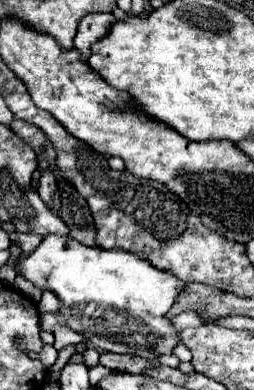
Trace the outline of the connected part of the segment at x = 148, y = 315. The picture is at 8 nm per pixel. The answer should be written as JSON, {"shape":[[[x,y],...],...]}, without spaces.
{"shape":[[[46,236],[26,260],[16,262],[16,270],[42,290],[54,292],[68,326],[100,352],[110,350],[158,360],[164,354],[172,354],[180,342],[178,332],[164,314],[182,294],[184,282],[170,270],[158,270],[132,252],[122,248],[102,250],[64,236]]]}

